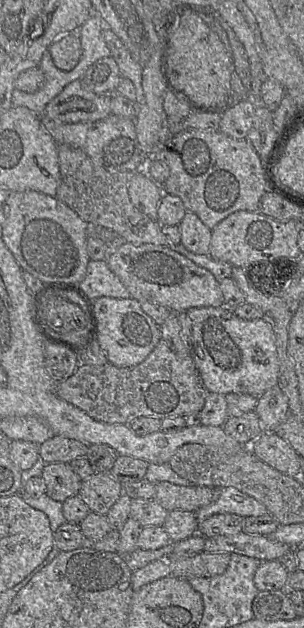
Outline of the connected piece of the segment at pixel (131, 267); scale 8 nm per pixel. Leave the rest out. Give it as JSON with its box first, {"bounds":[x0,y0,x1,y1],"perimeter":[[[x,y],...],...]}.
{"bounds":[106,241,225,313],"perimeter":[[[125,241],[106,261],[138,302],[156,303],[174,313],[186,312],[190,308],[225,306],[220,284],[213,274],[169,247],[133,245]]]}

